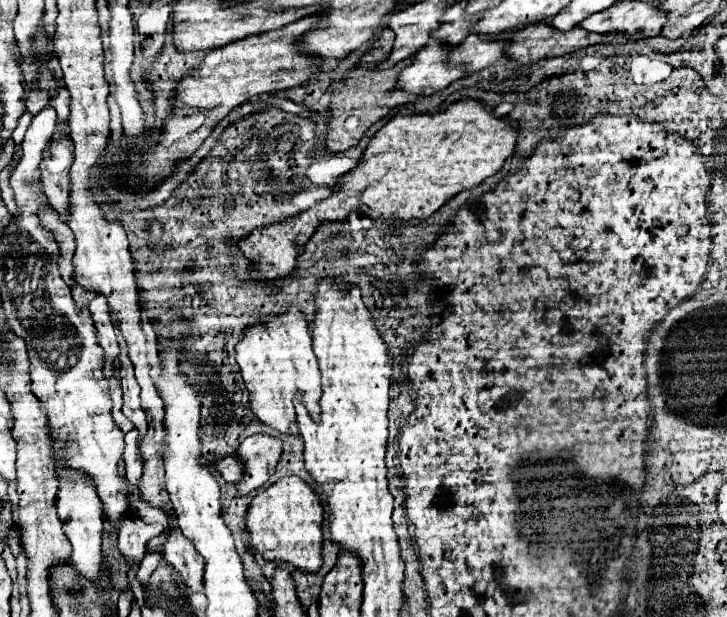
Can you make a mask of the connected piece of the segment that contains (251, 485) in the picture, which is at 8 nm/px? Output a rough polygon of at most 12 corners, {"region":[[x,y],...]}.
{"region":[[255,433],[239,445],[245,475],[239,495],[261,487],[275,473],[283,443]]}

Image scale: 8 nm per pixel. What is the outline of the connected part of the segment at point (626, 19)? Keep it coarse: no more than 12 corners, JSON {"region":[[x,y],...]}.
{"region":[[617,1],[581,27],[595,33],[659,35],[659,3]]}

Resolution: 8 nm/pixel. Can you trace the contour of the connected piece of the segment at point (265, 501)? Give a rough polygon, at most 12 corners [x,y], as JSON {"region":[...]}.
{"region":[[301,477],[257,493],[249,549],[323,565],[323,505]]}

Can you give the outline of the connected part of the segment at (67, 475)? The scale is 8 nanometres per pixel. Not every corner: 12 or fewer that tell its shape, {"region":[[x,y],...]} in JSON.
{"region":[[59,469],[57,513],[71,563],[89,579],[103,563],[103,505],[81,469]]}

